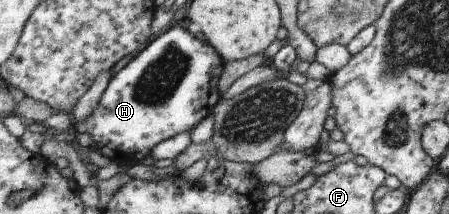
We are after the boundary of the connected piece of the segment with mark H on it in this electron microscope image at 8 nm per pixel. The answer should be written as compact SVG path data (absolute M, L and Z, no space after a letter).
M181 23L160 32L154 41L109 80L101 100L90 117L85 123L76 123L75 135L89 133L96 150L116 164L124 165L152 157L152 150L159 143L181 133L194 131L200 125L200 121L214 114L215 108L221 102L218 81L224 73L226 63L214 45L208 42L206 37L204 39L198 39Z

